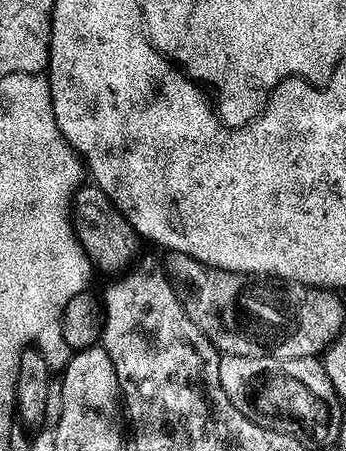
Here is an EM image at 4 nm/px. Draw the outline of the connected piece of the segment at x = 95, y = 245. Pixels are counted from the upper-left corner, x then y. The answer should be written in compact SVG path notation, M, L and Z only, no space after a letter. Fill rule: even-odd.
M85 184L75 194L73 206L73 225L75 235L85 252L85 256L91 261L92 267L103 274L119 276L132 265L135 258L135 242L137 235L134 228L125 220L109 196L101 192L101 188L94 184ZM128 265L128 266L127 266ZM127 266L127 267L126 267Z

